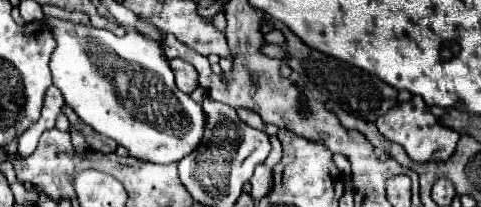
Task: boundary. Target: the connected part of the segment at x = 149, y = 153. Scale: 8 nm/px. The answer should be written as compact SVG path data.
M45 17L51 27L57 49L51 55L51 73L53 85L63 93L65 103L79 115L79 119L93 127L97 133L115 139L123 145L131 157L151 163L177 163L189 153L193 153L203 139L207 125L207 115L201 103L193 101L187 93L181 93L173 81L173 71L167 57L163 55L161 43L153 41L139 31L129 31L123 37L115 37L105 29L73 25L55 17Z

